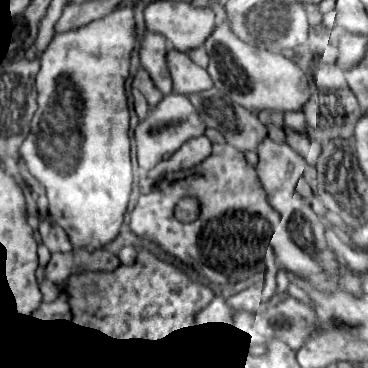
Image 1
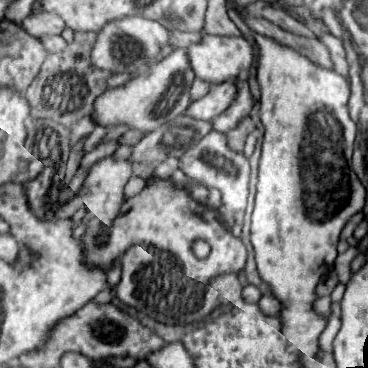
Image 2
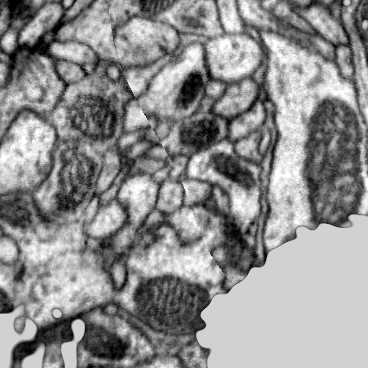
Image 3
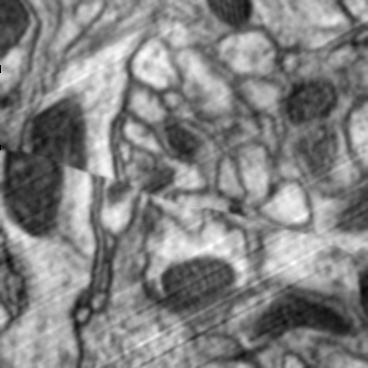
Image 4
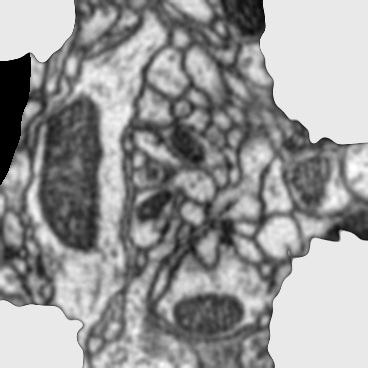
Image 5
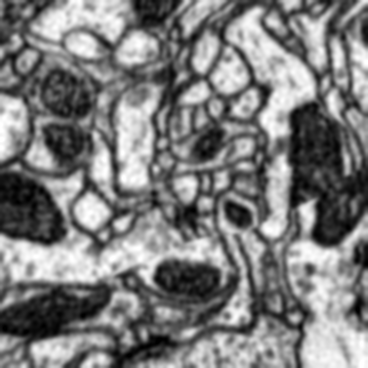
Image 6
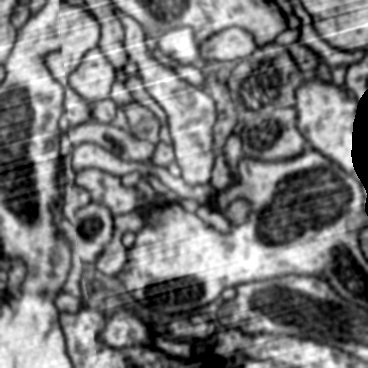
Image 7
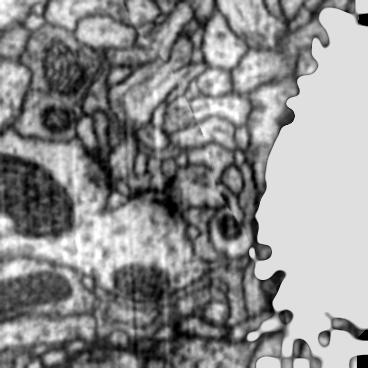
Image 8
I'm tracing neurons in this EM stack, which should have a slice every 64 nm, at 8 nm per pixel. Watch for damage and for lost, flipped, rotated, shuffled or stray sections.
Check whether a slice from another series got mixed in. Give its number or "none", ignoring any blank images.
none

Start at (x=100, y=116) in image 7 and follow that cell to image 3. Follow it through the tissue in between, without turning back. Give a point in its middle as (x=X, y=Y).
(x=216, y=89)

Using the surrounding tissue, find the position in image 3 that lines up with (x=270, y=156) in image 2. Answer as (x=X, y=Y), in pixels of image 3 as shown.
(x=284, y=159)

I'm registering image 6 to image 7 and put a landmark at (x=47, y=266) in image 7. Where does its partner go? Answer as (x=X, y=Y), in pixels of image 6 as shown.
(x=313, y=278)

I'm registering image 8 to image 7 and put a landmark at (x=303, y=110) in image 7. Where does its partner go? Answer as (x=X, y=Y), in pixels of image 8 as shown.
(x=19, y=96)

